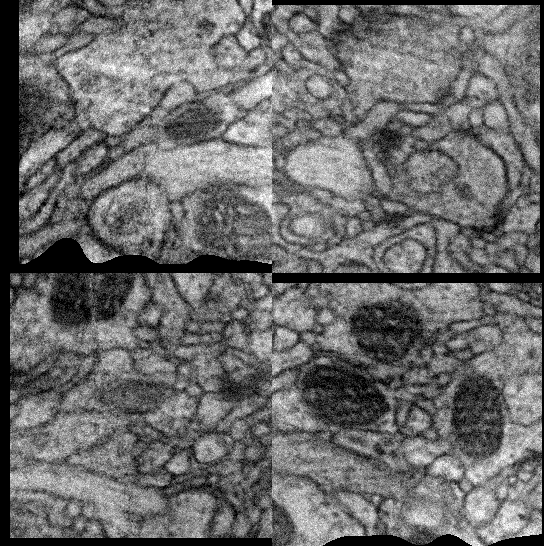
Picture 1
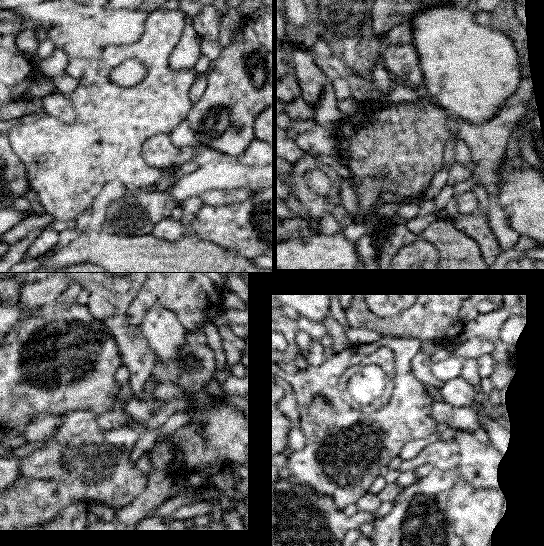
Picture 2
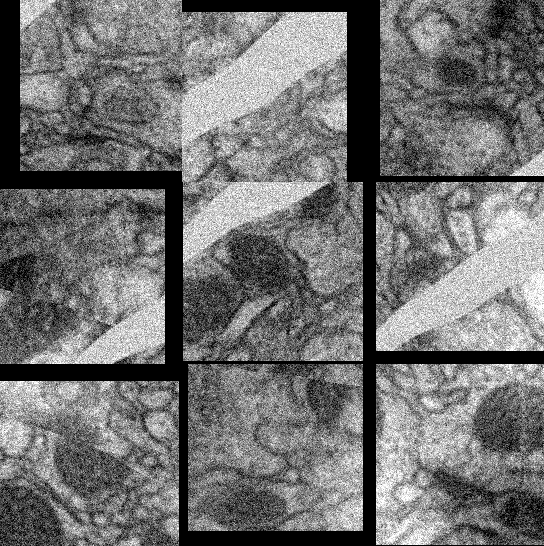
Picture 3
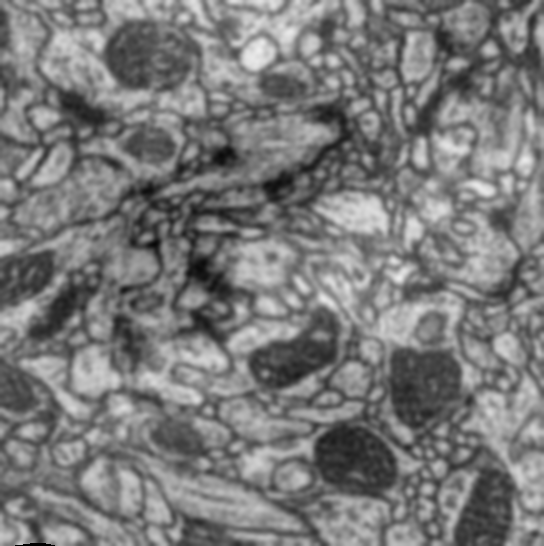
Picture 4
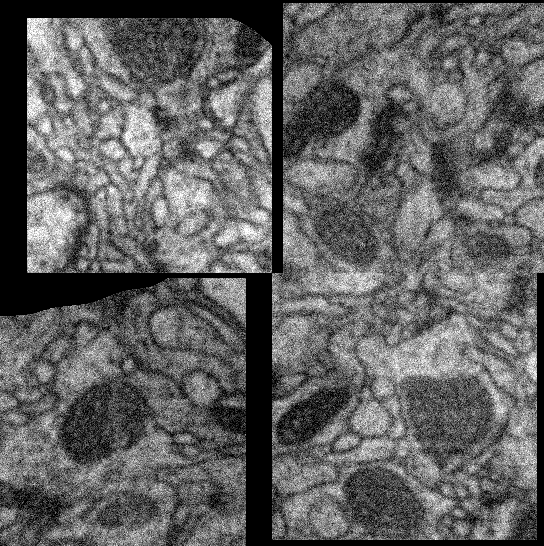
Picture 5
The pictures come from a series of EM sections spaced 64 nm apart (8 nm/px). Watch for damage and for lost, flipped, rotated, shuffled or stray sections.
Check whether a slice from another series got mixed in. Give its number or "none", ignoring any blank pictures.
none

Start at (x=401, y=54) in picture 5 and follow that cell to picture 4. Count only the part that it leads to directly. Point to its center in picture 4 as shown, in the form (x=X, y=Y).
(x=25, y=291)

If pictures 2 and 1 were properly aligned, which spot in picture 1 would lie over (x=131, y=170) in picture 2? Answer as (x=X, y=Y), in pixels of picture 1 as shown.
(x=200, y=75)

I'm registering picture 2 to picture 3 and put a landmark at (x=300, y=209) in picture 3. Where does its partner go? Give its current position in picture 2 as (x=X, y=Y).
(x=15, y=107)

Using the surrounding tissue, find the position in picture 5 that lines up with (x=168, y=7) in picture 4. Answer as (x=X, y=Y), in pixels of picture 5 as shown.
(x=115, y=358)

